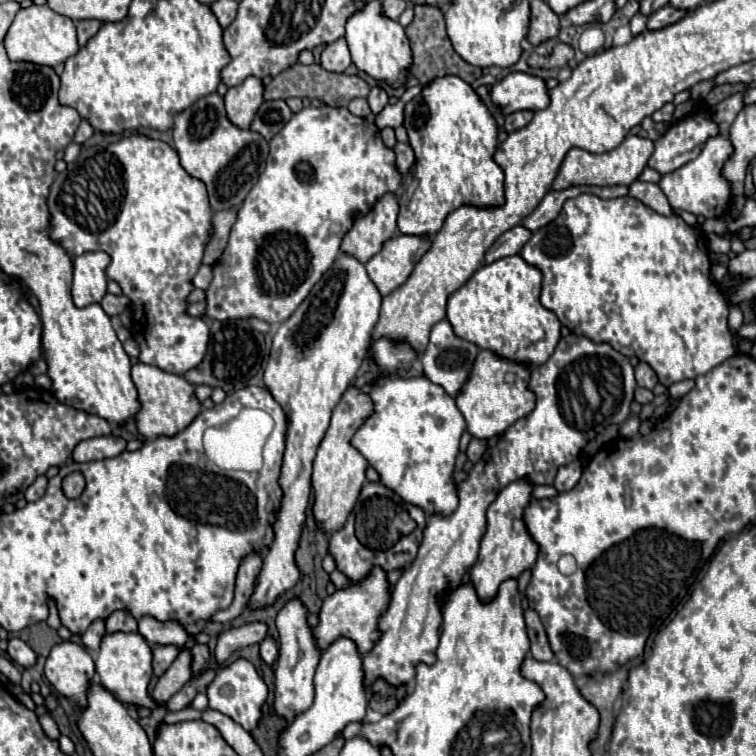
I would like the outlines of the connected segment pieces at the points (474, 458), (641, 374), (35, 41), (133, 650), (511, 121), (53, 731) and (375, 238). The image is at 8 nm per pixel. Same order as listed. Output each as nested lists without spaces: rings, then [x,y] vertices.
[[[472,440],[466,454],[470,462],[478,462],[482,458],[482,454],[488,450],[488,442],[486,440]]]
[[[642,362],[636,366],[636,380],[638,380],[638,386],[648,388],[648,390],[652,390],[658,384],[656,372],[648,364],[642,364]]]
[[[36,4],[28,8],[20,8],[16,12],[14,22],[8,28],[8,34],[4,38],[4,46],[10,60],[24,60],[24,62],[34,62],[44,66],[56,66],[60,62],[66,62],[80,48],[76,40],[74,22],[66,16],[56,14],[48,6],[36,6]]]
[[[114,632],[114,634],[104,634],[100,650],[96,654],[96,672],[100,674],[100,684],[110,690],[120,702],[130,704],[136,702],[138,706],[146,706],[152,708],[154,702],[148,694],[148,682],[152,678],[152,648],[146,644],[146,640],[142,640],[142,636],[138,636],[138,632]]]
[[[520,110],[520,112],[512,112],[506,116],[506,122],[504,122],[504,130],[506,132],[514,132],[514,130],[520,130],[524,128],[530,120],[532,120],[534,112],[532,110]]]
[[[44,714],[44,716],[40,716],[40,726],[42,726],[42,730],[48,734],[48,738],[52,738],[52,740],[58,740],[58,726],[56,726],[56,722],[48,716],[48,714]]]
[[[386,192],[386,196],[380,196],[374,202],[374,208],[368,214],[354,218],[350,232],[342,240],[342,252],[348,252],[360,262],[368,262],[380,252],[382,244],[396,234],[396,218],[398,196]]]

